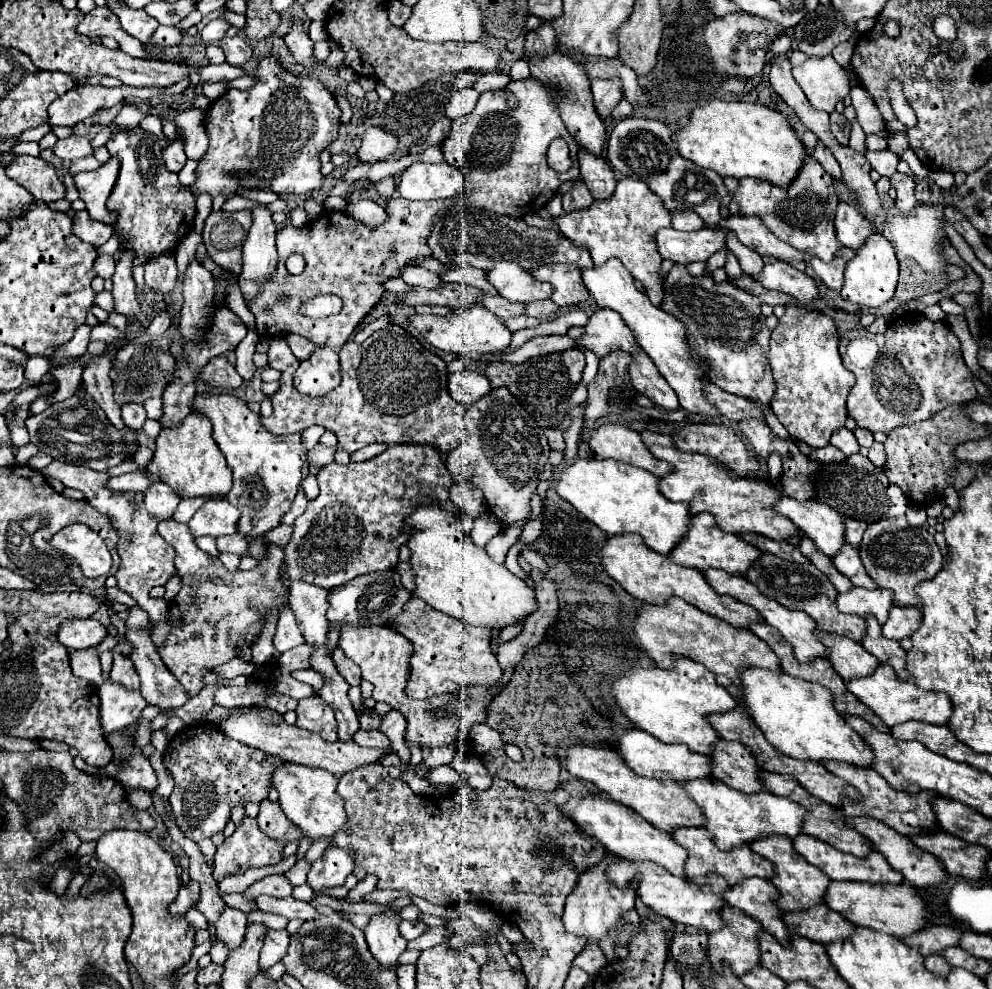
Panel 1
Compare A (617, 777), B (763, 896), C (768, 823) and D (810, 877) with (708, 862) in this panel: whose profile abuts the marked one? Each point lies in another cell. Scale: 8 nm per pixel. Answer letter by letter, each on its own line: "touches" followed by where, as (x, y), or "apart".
A: touches (686, 826)
B: touches (750, 876)
C: touches (718, 846)
D: touches (763, 858)

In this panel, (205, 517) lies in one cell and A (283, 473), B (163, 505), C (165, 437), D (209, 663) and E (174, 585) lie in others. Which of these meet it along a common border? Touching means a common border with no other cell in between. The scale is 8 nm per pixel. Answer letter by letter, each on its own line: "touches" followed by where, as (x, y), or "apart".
A: touches (238, 509)
B: apart
C: touches (217, 497)
D: touches (190, 531)
E: apart

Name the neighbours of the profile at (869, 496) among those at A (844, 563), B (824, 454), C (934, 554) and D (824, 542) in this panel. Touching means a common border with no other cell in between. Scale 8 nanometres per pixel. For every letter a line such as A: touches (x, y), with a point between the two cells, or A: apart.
A: apart
B: touches (833, 461)
C: touches (885, 518)
D: touches (829, 506)

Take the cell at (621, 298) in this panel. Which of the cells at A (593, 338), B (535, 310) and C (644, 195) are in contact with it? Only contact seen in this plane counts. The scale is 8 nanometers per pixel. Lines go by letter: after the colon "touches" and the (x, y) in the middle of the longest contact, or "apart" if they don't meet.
A: touches (625, 322)
B: apart
C: touches (621, 264)

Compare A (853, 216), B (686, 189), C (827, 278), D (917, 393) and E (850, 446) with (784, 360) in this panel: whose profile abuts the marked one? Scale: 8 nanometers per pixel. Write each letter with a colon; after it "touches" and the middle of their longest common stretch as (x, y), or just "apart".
A: apart
B: apart
C: apart
D: touches (847, 370)
E: touches (833, 431)

